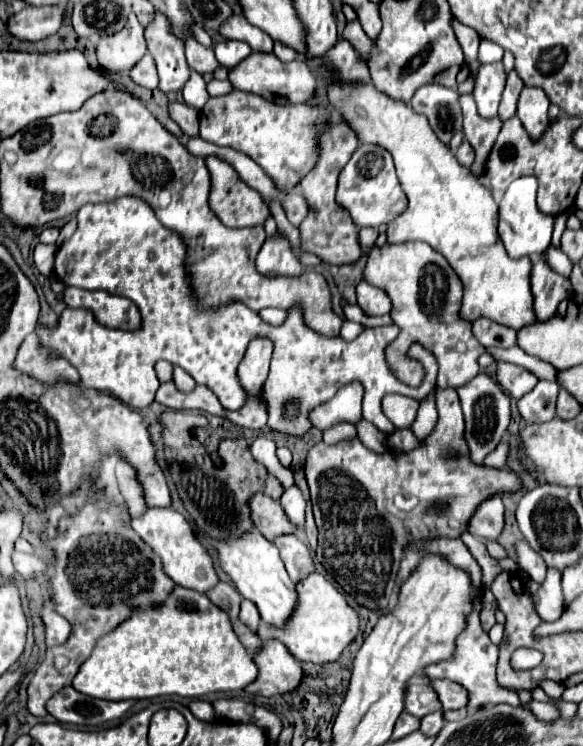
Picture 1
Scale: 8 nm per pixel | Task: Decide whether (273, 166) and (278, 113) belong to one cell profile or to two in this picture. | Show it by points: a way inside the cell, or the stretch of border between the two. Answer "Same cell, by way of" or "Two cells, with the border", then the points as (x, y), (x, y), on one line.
Same cell, by way of (276, 152)

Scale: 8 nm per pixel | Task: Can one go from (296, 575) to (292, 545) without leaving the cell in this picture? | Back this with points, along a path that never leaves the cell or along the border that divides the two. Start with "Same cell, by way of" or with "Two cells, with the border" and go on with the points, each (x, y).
Same cell, by way of (292, 569)

